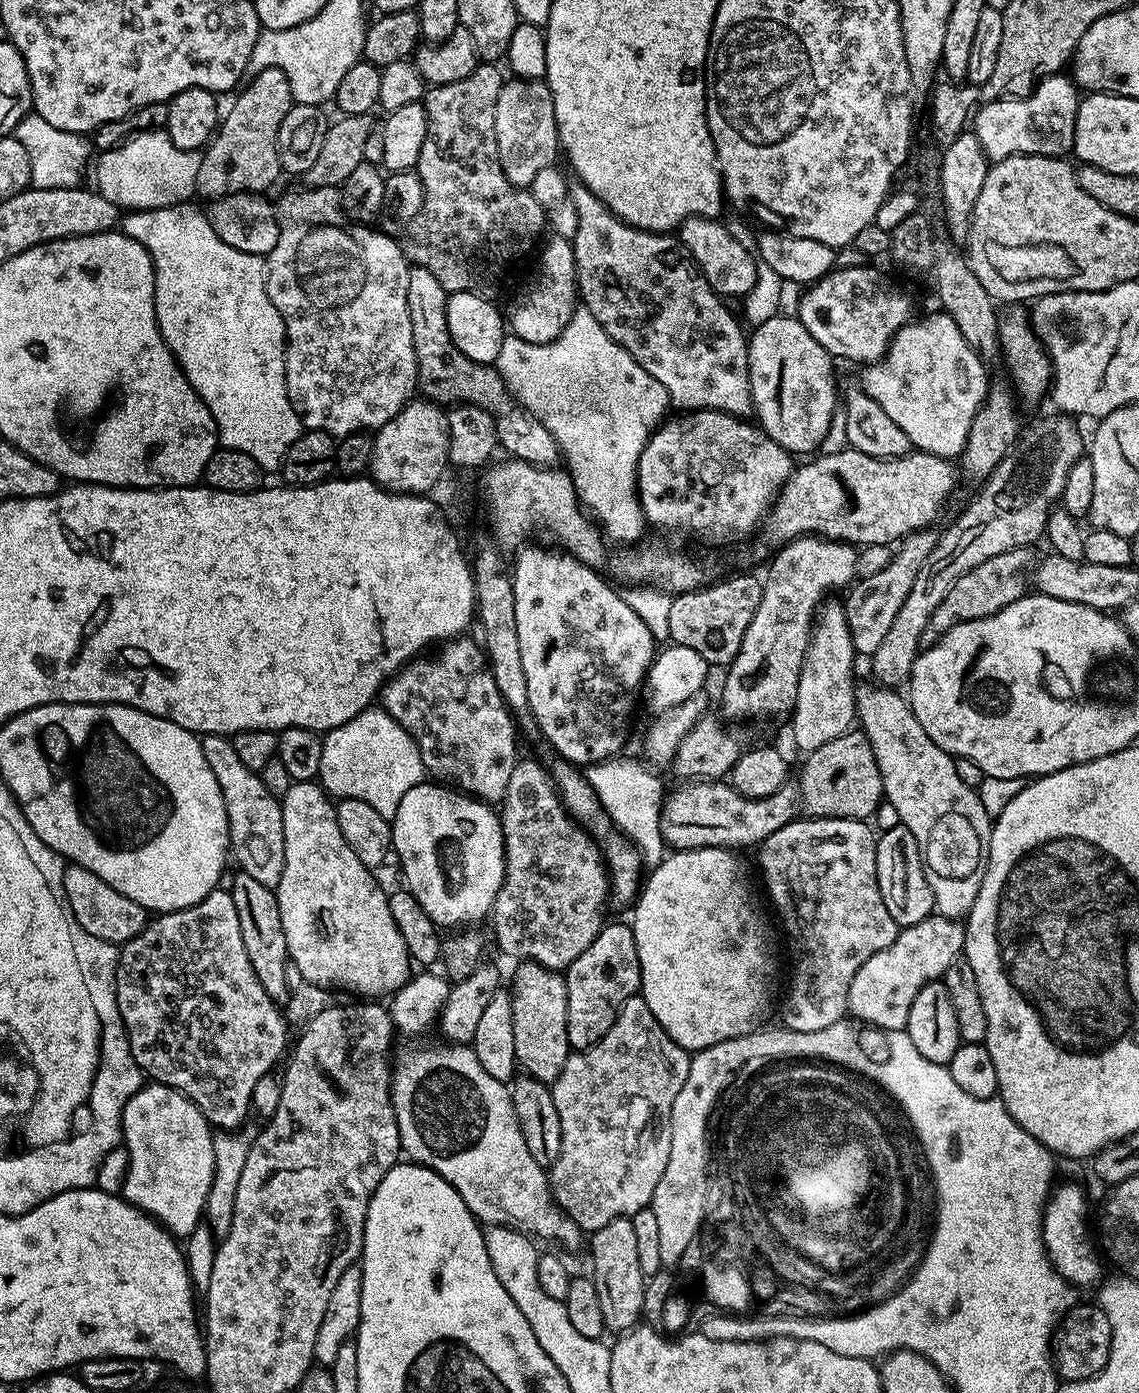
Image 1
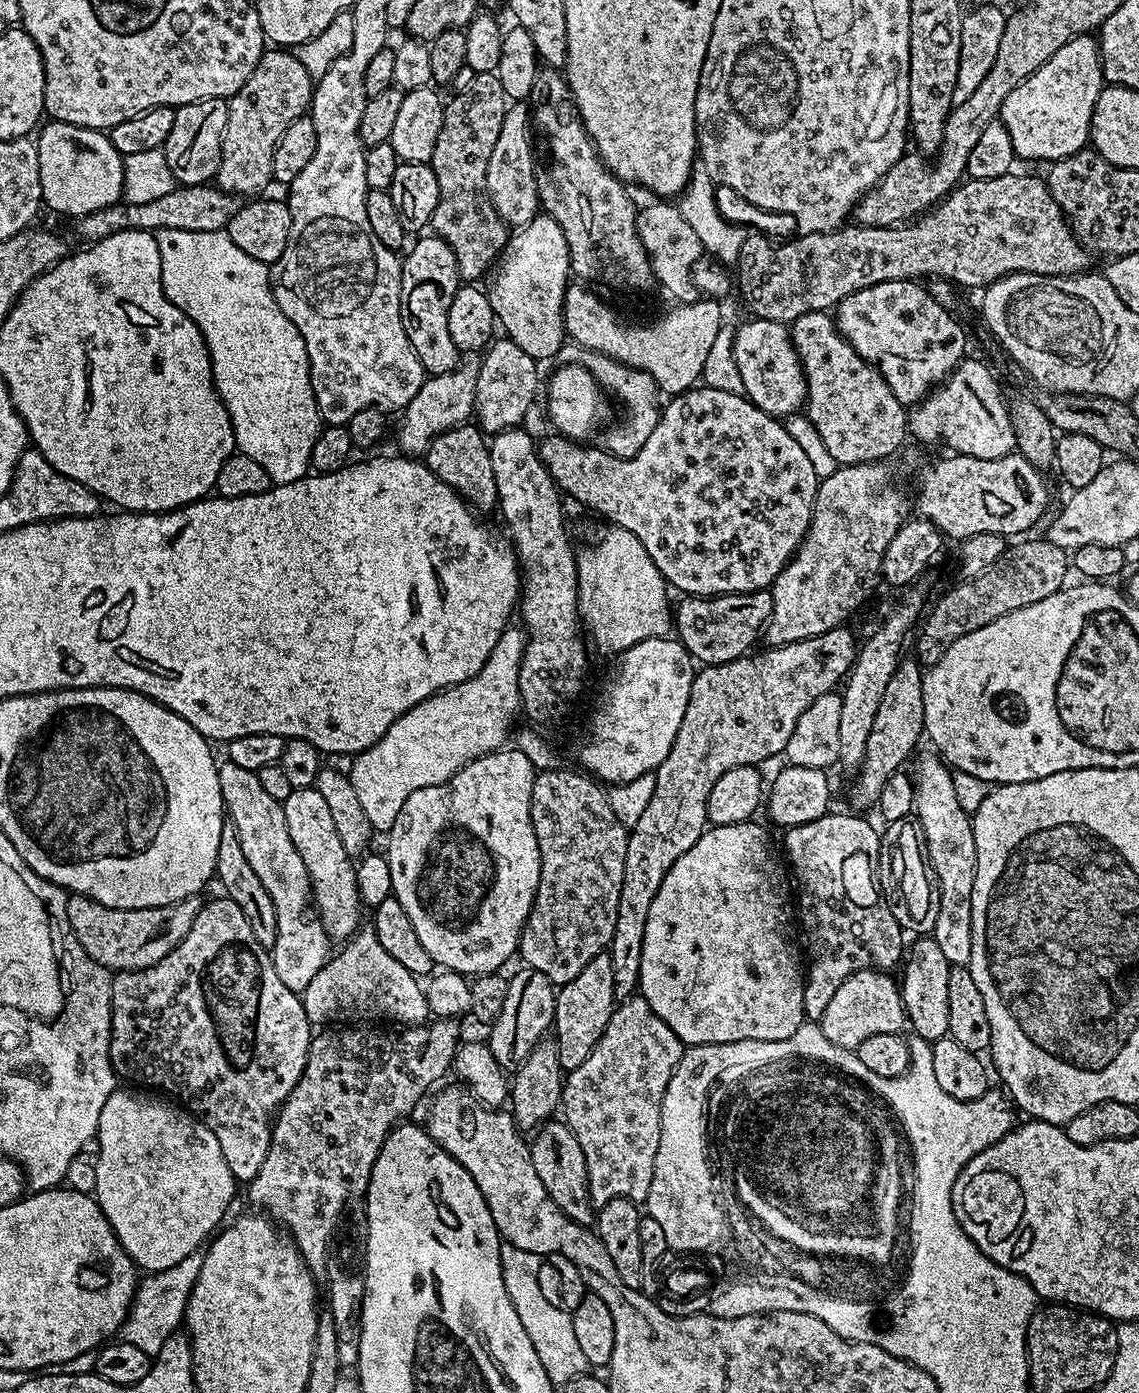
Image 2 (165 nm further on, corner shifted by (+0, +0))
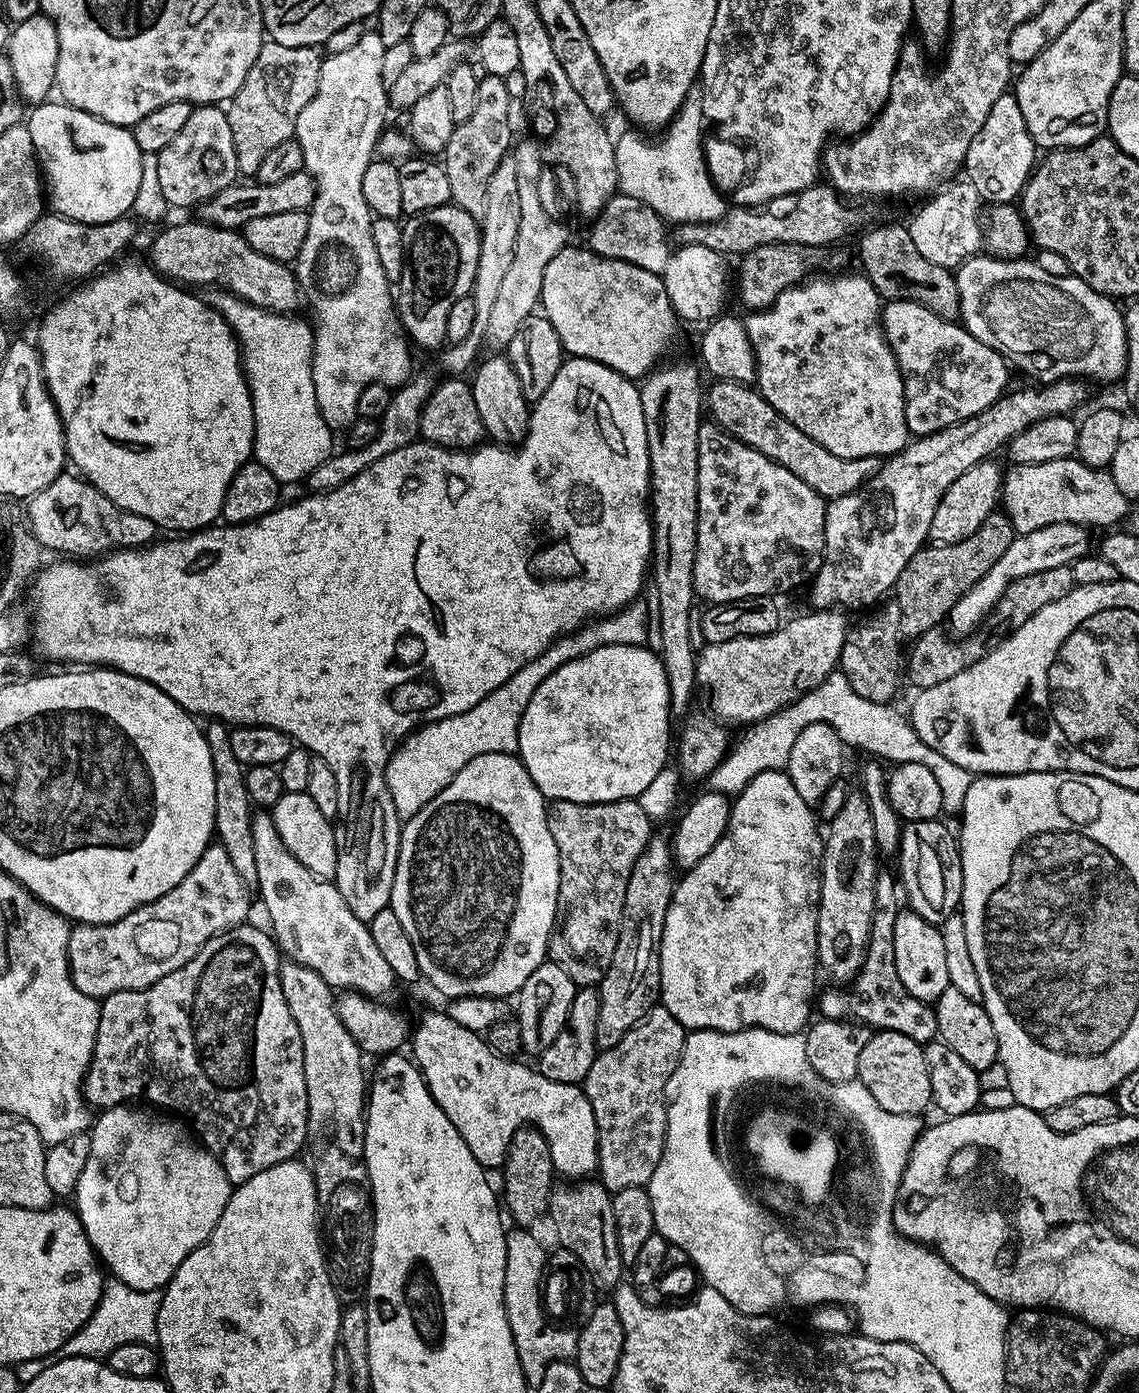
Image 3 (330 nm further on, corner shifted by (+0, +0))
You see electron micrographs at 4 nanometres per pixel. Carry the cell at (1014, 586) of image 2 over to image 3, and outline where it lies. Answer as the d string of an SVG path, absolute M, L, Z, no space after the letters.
M1054 566L1050 570L1038 570L1038 574L1026 574L1010 586L998 598L992 607L992 612L968 636L953 638L947 631L931 628L911 641L912 653L906 656L906 680L913 684L913 689L938 686L938 682L946 682L946 678L954 678L954 674L962 674L966 666L974 666L990 650L994 650L1008 637L1022 622L1034 618L1042 606L1050 606L1050 602L1058 602L1058 598L1066 598L1074 587L1074 574L1069 566Z

